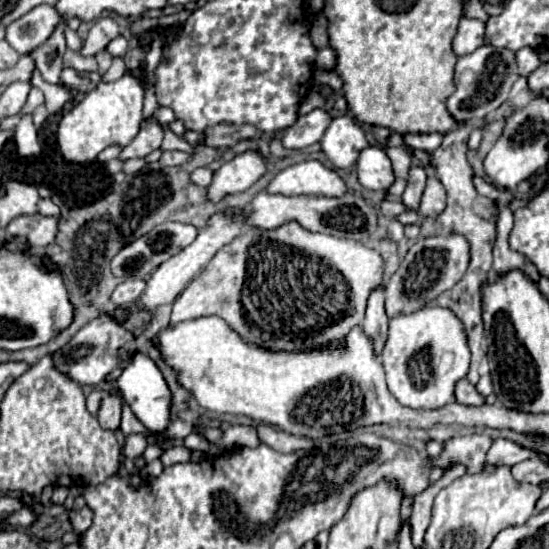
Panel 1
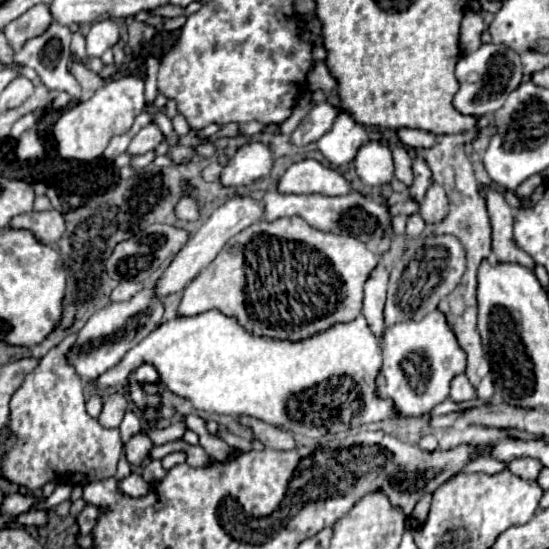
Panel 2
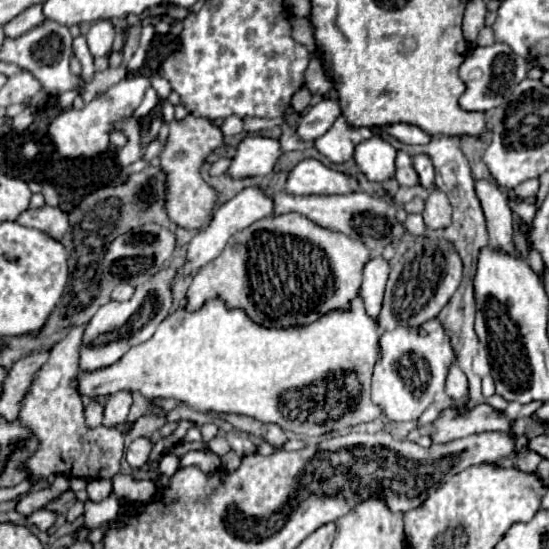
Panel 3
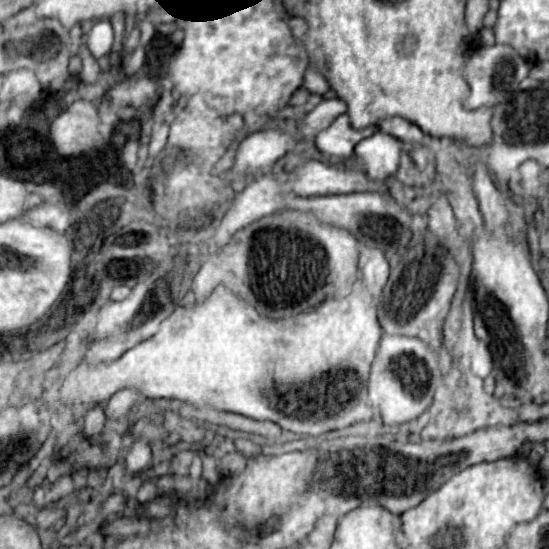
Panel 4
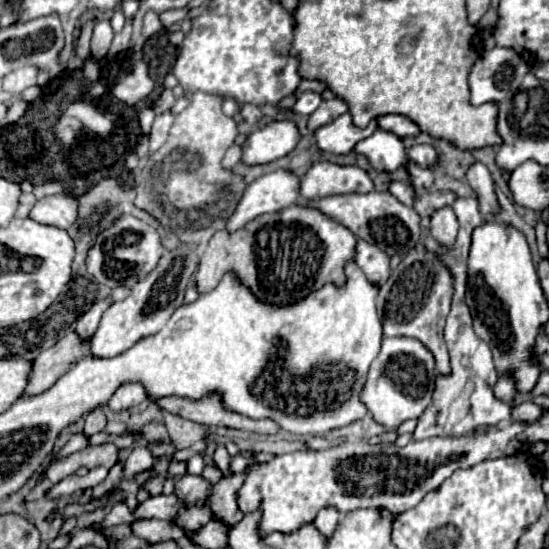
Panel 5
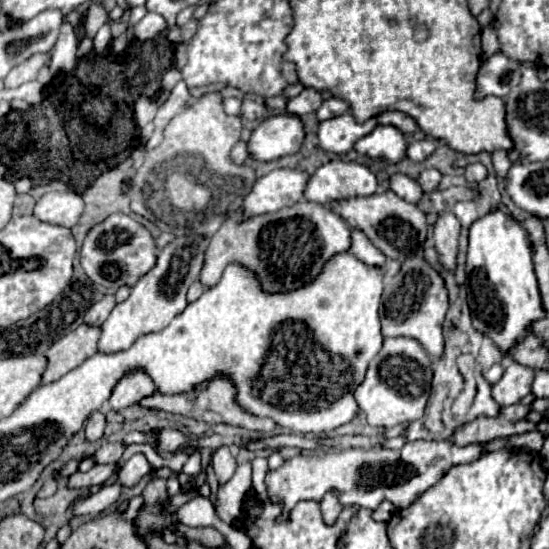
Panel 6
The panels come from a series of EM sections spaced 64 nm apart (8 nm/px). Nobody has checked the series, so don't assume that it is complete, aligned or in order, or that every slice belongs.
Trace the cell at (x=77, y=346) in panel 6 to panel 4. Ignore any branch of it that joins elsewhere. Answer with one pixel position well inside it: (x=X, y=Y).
(x=32, y=379)

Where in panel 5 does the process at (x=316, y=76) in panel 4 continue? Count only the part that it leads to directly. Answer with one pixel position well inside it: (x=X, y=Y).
(x=308, y=85)

